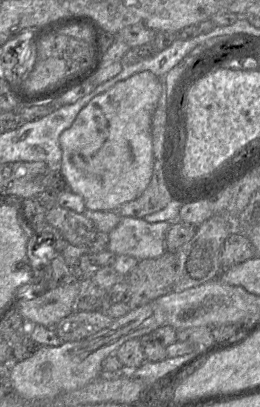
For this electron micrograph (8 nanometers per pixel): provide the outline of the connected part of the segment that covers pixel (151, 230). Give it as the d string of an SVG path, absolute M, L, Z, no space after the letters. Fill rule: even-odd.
M121 217L118 225L108 233L107 250L115 255L128 255L136 260L157 258L166 252L165 235L171 222L148 223L143 218Z

